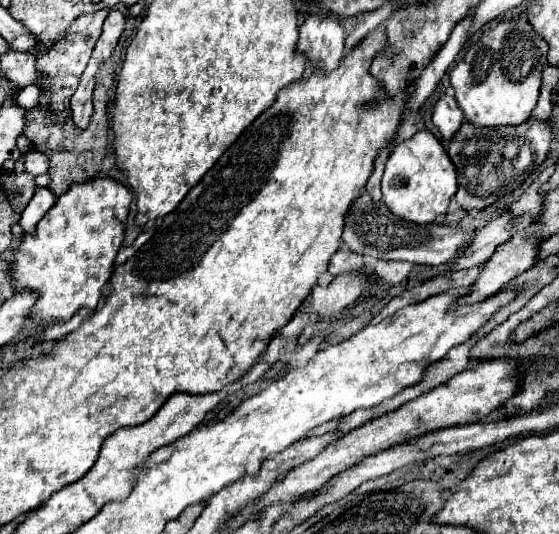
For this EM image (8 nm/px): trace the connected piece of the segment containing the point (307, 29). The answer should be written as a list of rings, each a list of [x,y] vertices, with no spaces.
[[[307,16],[299,28],[297,50],[309,60],[313,58],[313,62],[325,62],[325,70],[333,70],[345,54],[343,22],[333,16]]]

